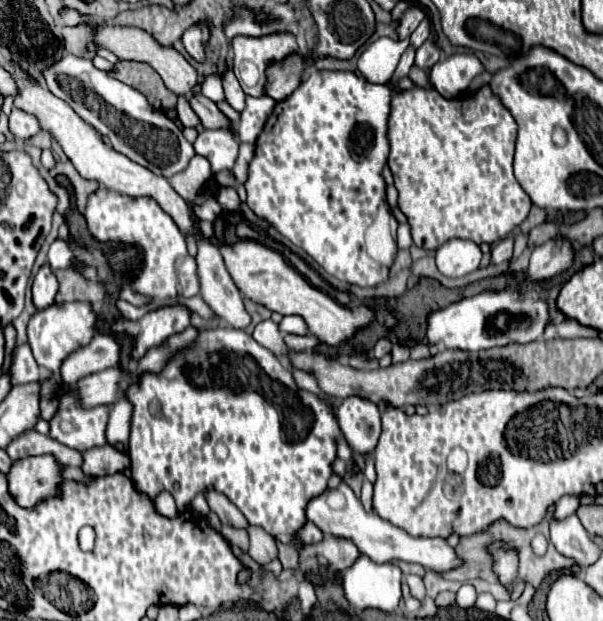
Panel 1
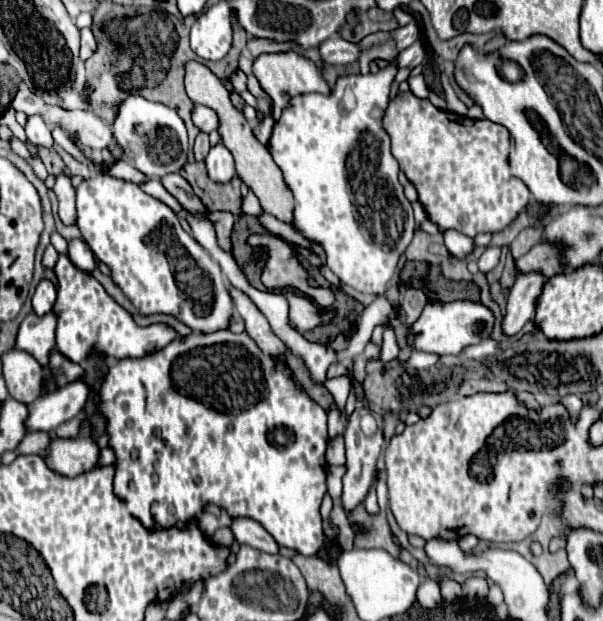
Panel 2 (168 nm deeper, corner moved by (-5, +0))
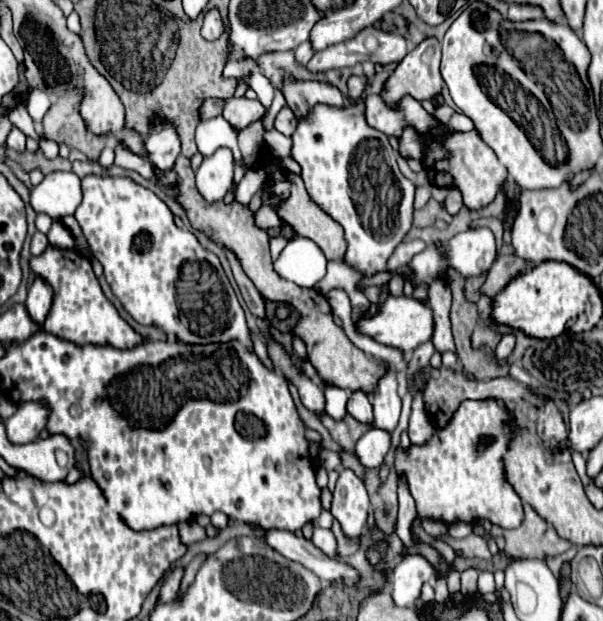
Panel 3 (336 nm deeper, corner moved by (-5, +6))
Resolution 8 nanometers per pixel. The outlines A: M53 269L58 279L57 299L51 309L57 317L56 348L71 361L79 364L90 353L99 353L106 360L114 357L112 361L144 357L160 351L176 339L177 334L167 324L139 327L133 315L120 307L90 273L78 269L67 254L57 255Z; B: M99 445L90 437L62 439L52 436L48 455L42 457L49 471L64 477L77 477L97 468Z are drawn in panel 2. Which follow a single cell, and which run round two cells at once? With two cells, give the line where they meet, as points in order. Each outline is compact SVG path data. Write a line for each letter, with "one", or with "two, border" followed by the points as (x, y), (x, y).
A: one
B: one

